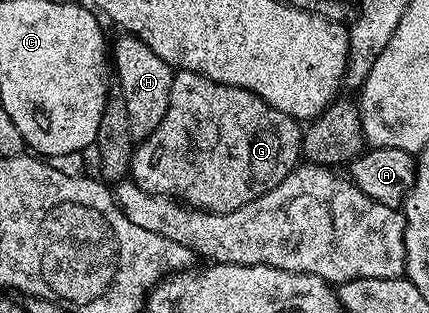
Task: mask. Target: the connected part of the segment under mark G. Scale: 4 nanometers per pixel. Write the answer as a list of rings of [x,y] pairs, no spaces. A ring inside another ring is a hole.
[[[183,69],[173,74],[171,99],[163,123],[133,150],[131,179],[143,191],[175,197],[206,213],[235,211],[283,183],[289,172],[297,168],[303,157],[302,132],[302,126],[294,118],[271,107],[259,95],[239,87],[220,85]]]

